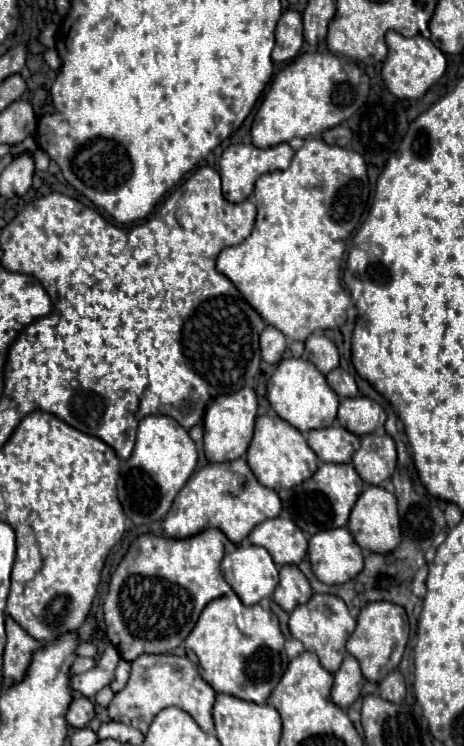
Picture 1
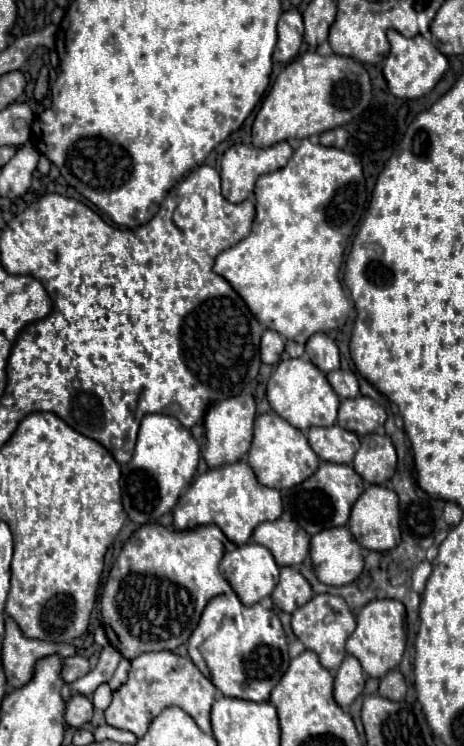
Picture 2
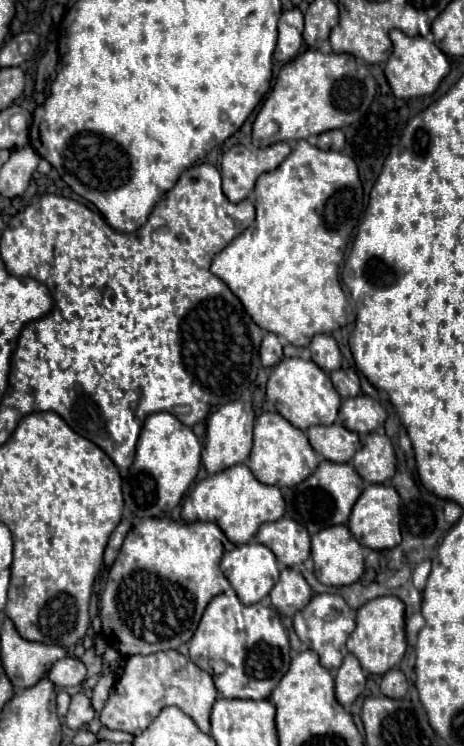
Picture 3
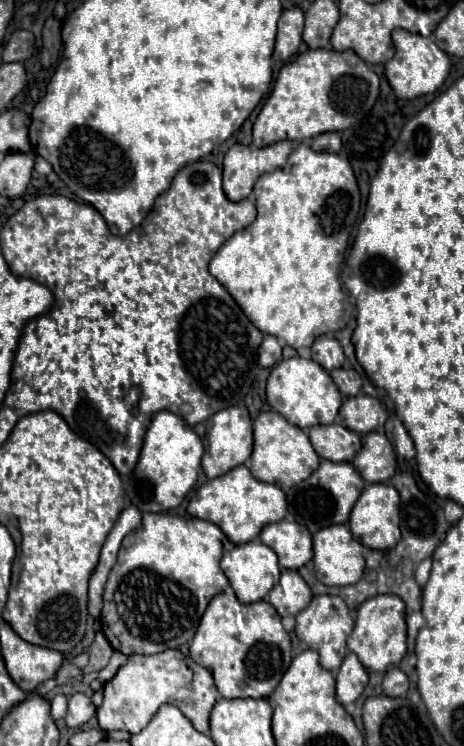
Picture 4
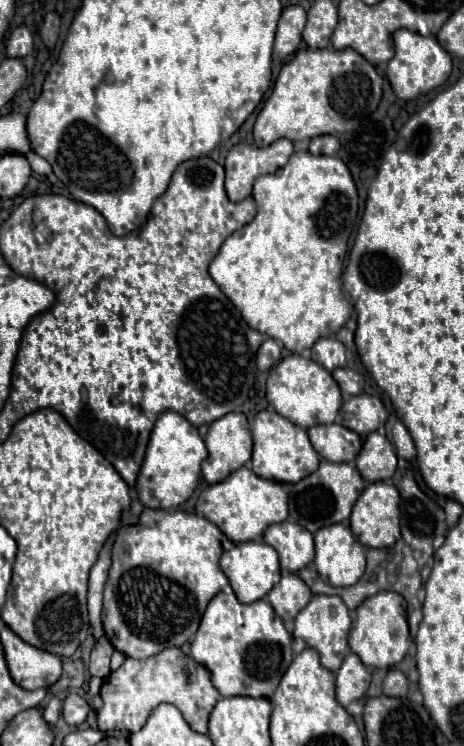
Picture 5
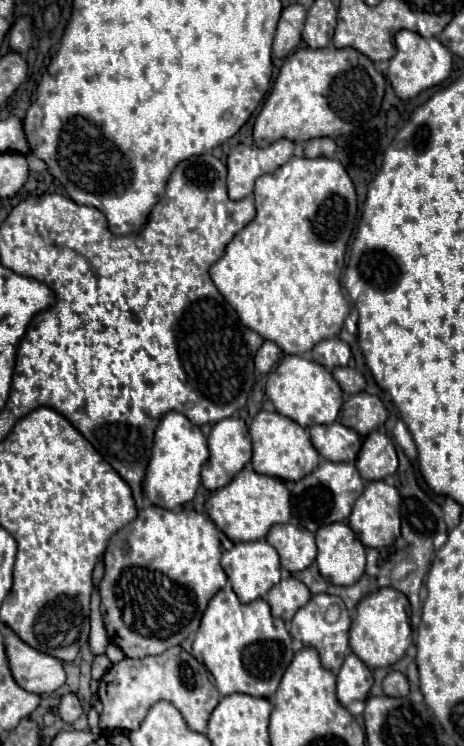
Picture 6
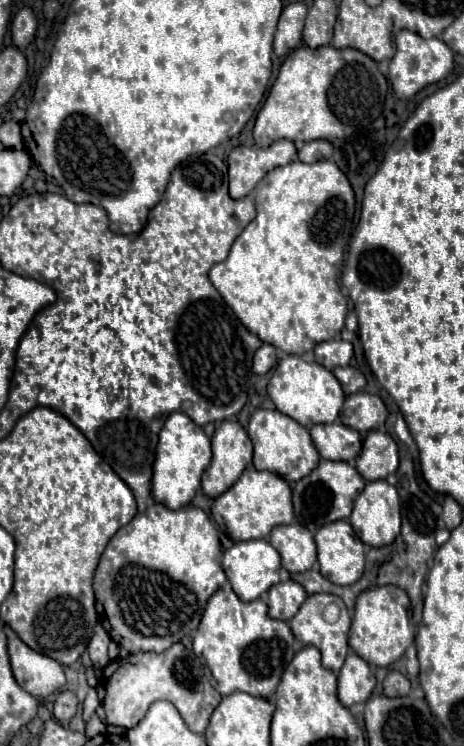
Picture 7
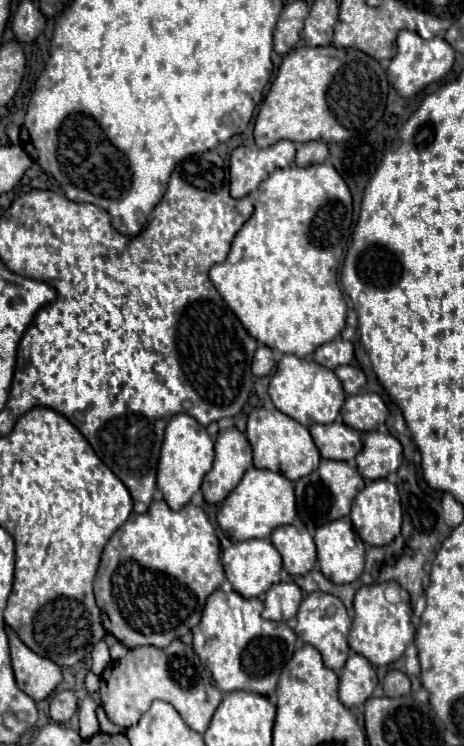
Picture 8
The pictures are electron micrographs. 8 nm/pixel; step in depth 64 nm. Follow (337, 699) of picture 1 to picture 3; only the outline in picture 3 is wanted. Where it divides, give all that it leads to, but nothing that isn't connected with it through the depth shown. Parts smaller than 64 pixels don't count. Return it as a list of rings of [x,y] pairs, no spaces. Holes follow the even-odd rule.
[[[348,654],[336,674],[336,700],[342,706],[350,706],[364,690],[366,674],[354,654]]]

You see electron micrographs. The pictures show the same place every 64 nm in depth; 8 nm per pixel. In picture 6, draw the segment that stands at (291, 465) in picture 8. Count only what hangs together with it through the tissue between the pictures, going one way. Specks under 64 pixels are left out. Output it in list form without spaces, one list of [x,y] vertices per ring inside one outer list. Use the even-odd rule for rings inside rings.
[[[260,410],[250,424],[250,438],[252,438],[253,448],[252,466],[260,474],[296,482],[296,480],[304,478],[308,472],[312,472],[320,462],[320,456],[318,456],[316,448],[312,446],[306,428],[302,428],[300,424],[296,424],[294,420],[290,420],[278,412]]]

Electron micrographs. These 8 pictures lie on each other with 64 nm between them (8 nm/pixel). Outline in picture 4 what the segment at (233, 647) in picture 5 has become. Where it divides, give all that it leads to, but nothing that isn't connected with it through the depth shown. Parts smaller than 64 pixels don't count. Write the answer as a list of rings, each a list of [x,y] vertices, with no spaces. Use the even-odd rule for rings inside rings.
[[[230,586],[210,600],[192,644],[202,644],[202,648],[206,648],[206,652],[202,652],[202,662],[212,672],[216,688],[224,698],[268,698],[292,660],[290,636],[284,630],[280,616],[272,608],[272,604],[264,600],[254,604],[240,604]]]

